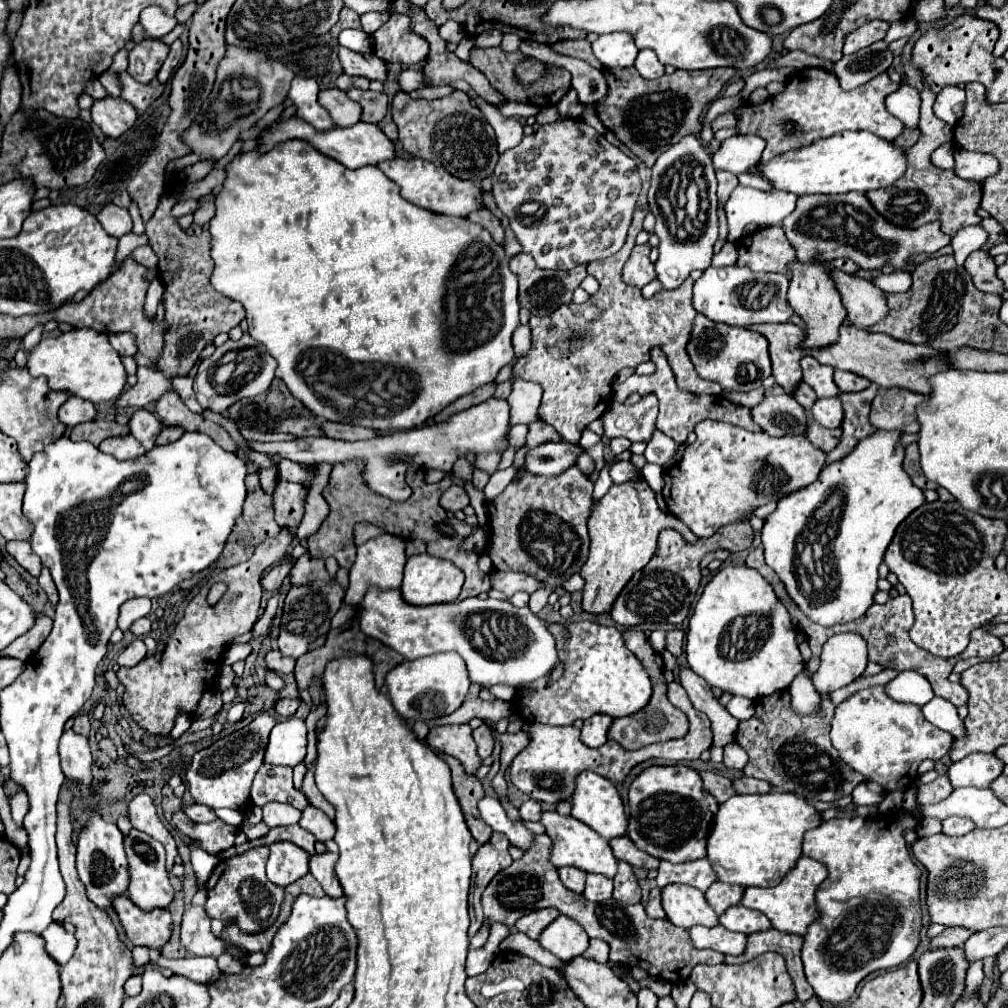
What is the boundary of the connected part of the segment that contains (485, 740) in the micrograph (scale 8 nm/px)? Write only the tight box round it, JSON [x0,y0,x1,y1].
[474,723,494,759]

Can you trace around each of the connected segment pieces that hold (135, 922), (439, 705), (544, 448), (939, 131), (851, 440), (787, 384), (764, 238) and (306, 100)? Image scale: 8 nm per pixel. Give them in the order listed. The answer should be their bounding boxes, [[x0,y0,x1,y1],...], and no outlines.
[[112,895,172,949],[386,653,470,723],[526,441,586,477],[866,85,982,237],[826,385,878,465],[744,323,804,393],[736,225,796,275],[288,77,336,131]]

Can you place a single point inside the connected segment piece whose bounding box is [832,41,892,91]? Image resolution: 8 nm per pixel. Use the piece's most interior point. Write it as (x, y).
(852, 71)

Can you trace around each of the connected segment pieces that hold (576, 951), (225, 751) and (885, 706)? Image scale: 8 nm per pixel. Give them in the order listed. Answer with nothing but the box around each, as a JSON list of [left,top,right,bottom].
[[540,915,588,961],[190,715,276,809],[830,685,952,791]]

